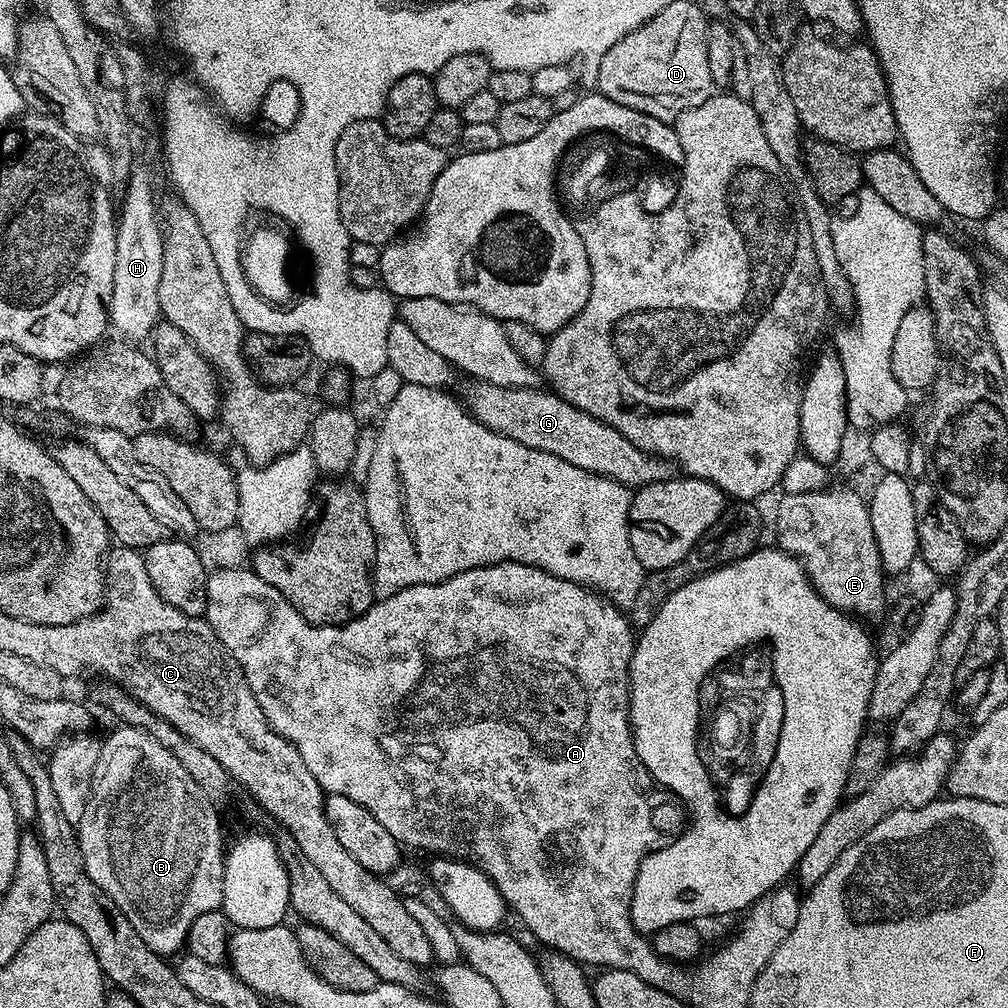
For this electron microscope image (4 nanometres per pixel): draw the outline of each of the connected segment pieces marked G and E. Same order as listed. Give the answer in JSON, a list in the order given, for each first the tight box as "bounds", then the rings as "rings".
[{"bounds":[466,382,674,490],"rings":[[[483,382],[471,386],[472,393],[466,404],[478,423],[506,438],[514,438],[514,442],[522,442],[522,446],[554,454],[554,458],[562,458],[562,462],[570,462],[570,466],[578,466],[578,470],[617,480],[632,490],[659,480],[673,479],[674,468],[669,461],[661,456],[649,456],[634,446],[630,438],[618,434],[614,426],[578,410],[578,406],[566,402],[551,390],[503,388]]]},{"bounds":[776,486,886,618],"rings":[[[829,486],[827,488],[819,488],[810,494],[794,494],[793,496],[784,494],[781,495],[780,505],[776,508],[776,540],[778,543],[779,551],[788,553],[789,556],[799,558],[804,566],[804,573],[808,575],[808,581],[816,588],[821,598],[826,601],[830,606],[834,606],[838,610],[849,613],[857,618],[865,618],[864,616],[877,616],[883,617],[886,612],[886,600],[884,604],[884,579],[886,573],[884,571],[884,563],[880,557],[878,550],[878,542],[874,534],[874,526],[872,525],[872,513],[866,500],[855,492],[852,486],[845,486],[846,488],[835,488]]]}]

